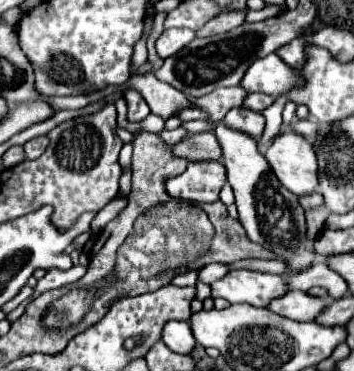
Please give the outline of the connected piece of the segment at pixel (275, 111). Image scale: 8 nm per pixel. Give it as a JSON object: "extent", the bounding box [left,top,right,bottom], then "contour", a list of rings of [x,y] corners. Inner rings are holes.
{"extent":[258,95,287,144],"contour":[[[282,95],[270,107],[261,111],[266,121],[266,127],[261,138],[258,140],[259,144],[272,140],[279,133],[282,124],[282,112],[286,101],[287,96]]]}

